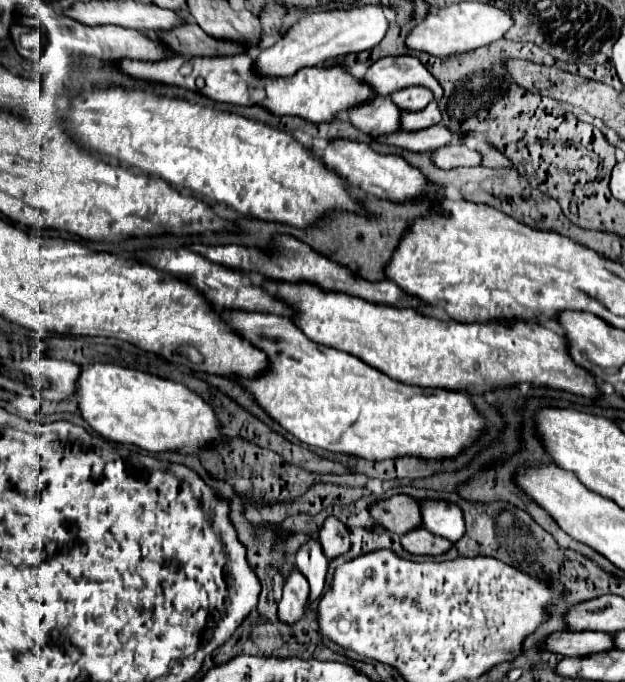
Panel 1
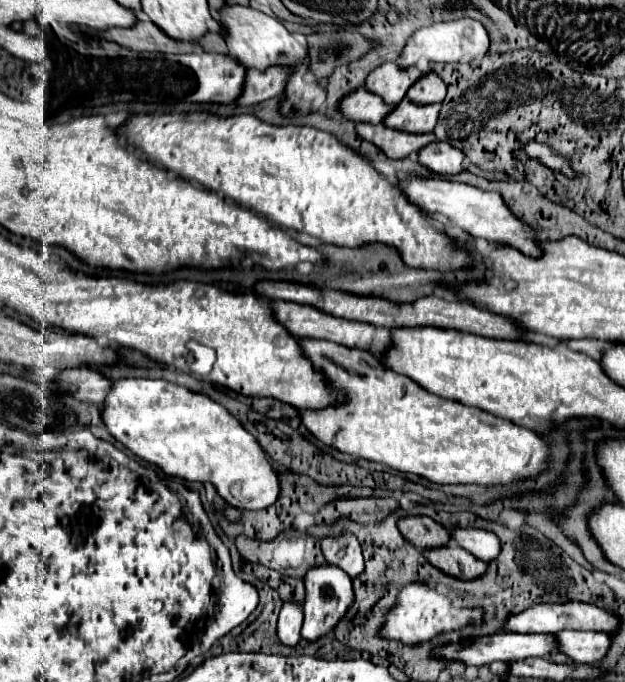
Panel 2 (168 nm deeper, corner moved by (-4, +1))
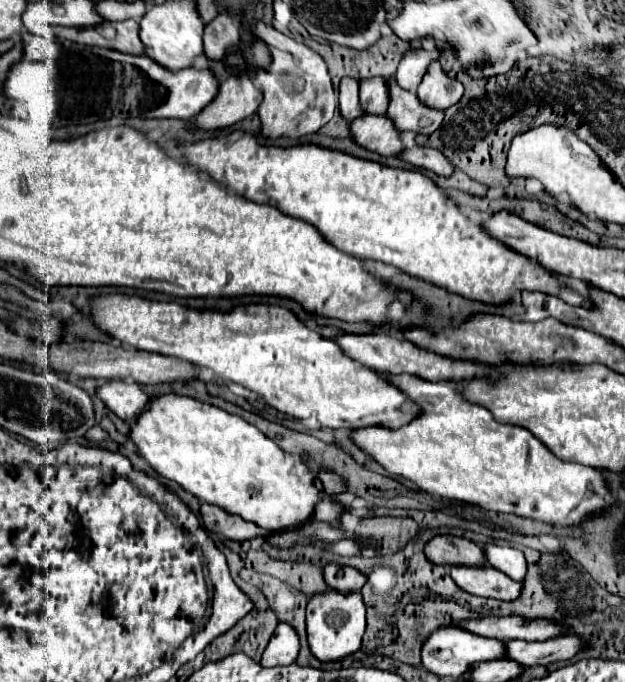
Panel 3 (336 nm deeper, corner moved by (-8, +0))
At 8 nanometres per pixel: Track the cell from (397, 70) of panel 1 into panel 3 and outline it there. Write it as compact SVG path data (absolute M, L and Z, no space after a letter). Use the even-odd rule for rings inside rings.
M363 78L359 80L359 102L365 114L385 114L389 94L385 78Z

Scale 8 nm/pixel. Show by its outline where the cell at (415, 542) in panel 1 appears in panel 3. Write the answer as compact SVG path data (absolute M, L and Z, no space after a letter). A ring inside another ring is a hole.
M451 566L449 570L455 584L473 596L495 598L495 600L505 600L505 602L513 602L521 596L523 584L511 580L507 574L491 566L483 566L483 568Z

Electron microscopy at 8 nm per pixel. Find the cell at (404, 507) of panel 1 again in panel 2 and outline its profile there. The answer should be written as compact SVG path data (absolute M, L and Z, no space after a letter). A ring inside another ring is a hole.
M407 515L397 521L401 535L411 541L419 551L427 545L447 545L449 531L425 515Z

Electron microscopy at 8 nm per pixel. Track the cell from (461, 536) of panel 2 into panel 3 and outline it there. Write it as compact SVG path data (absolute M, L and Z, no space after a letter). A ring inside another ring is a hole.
M485 544L483 550L487 552L487 562L489 566L501 570L509 578L523 582L527 574L527 560L521 550L509 548L509 546L495 546L495 544Z

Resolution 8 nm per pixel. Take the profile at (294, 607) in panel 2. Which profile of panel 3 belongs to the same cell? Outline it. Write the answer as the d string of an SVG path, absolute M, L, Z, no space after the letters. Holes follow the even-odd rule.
M281 622L275 630L275 634L271 636L265 652L263 652L263 658L261 658L261 666L287 666L287 664L293 664L295 658L299 654L299 636L297 632Z

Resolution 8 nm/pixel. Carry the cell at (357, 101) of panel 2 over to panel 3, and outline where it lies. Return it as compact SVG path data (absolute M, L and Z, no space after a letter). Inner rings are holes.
M341 78L339 82L339 110L345 120L355 120L363 116L359 110L359 84L353 78Z

